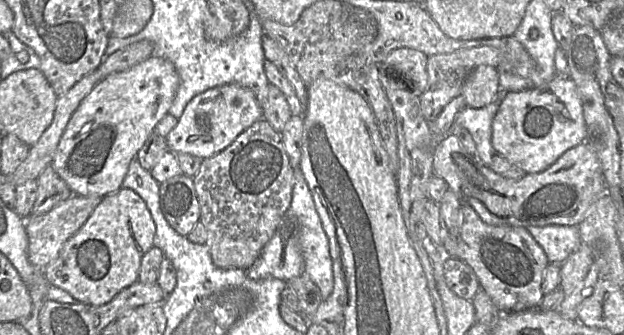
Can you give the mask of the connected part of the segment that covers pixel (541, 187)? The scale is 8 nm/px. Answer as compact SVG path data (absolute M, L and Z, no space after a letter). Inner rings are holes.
M452 133L441 136L433 149L434 174L441 177L462 201L472 207L484 223L528 228L548 225L578 226L587 211L603 194L606 184L599 159L581 143L566 151L540 173L518 180L494 173L477 157L469 154Z

